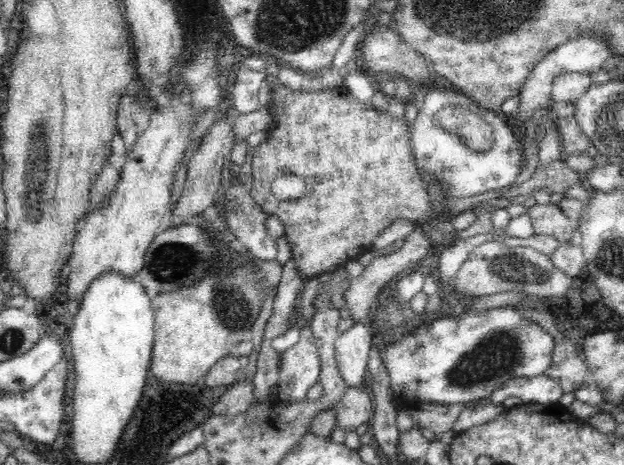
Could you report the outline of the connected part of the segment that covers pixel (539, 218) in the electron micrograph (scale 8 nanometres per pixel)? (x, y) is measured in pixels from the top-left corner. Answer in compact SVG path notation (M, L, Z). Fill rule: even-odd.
M552 203L532 205L526 213L530 216L535 235L550 235L558 244L568 244L577 229L574 223L562 210Z

